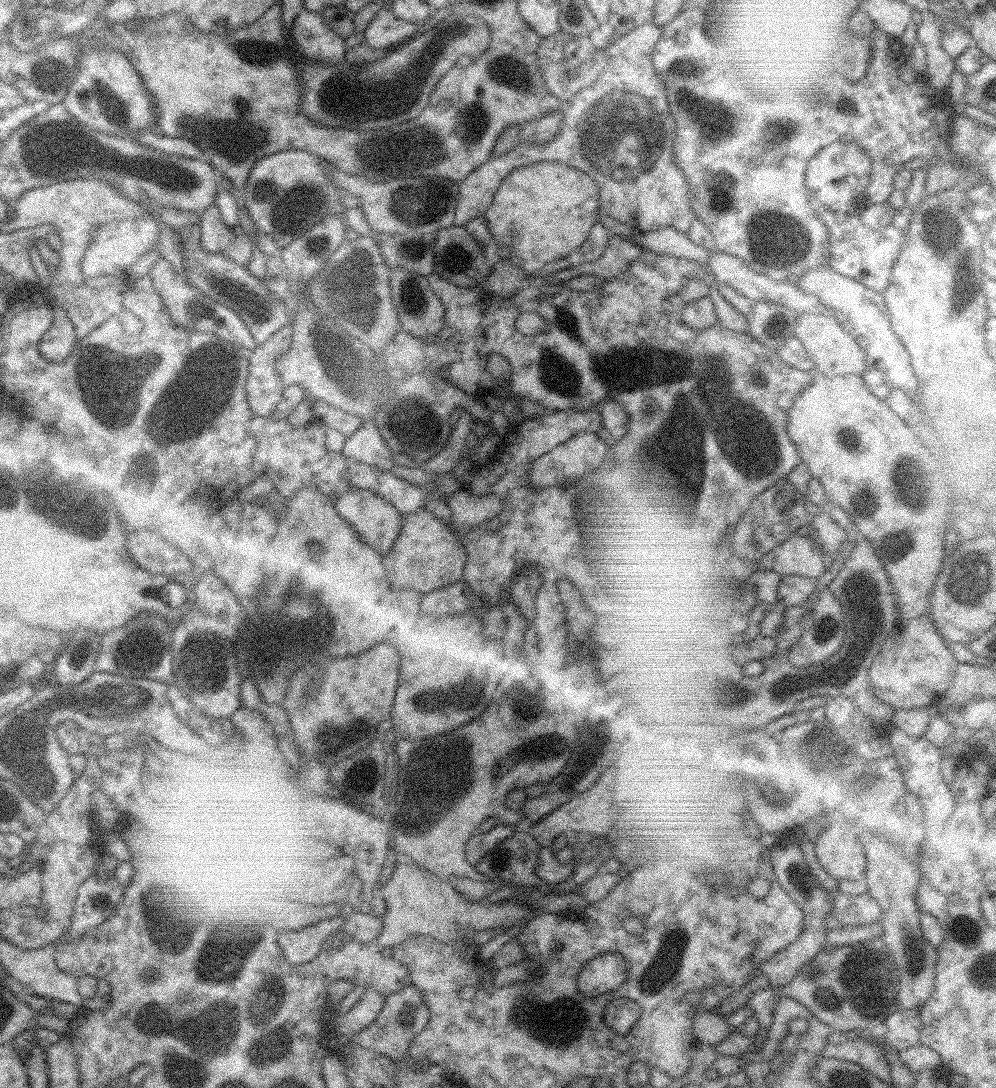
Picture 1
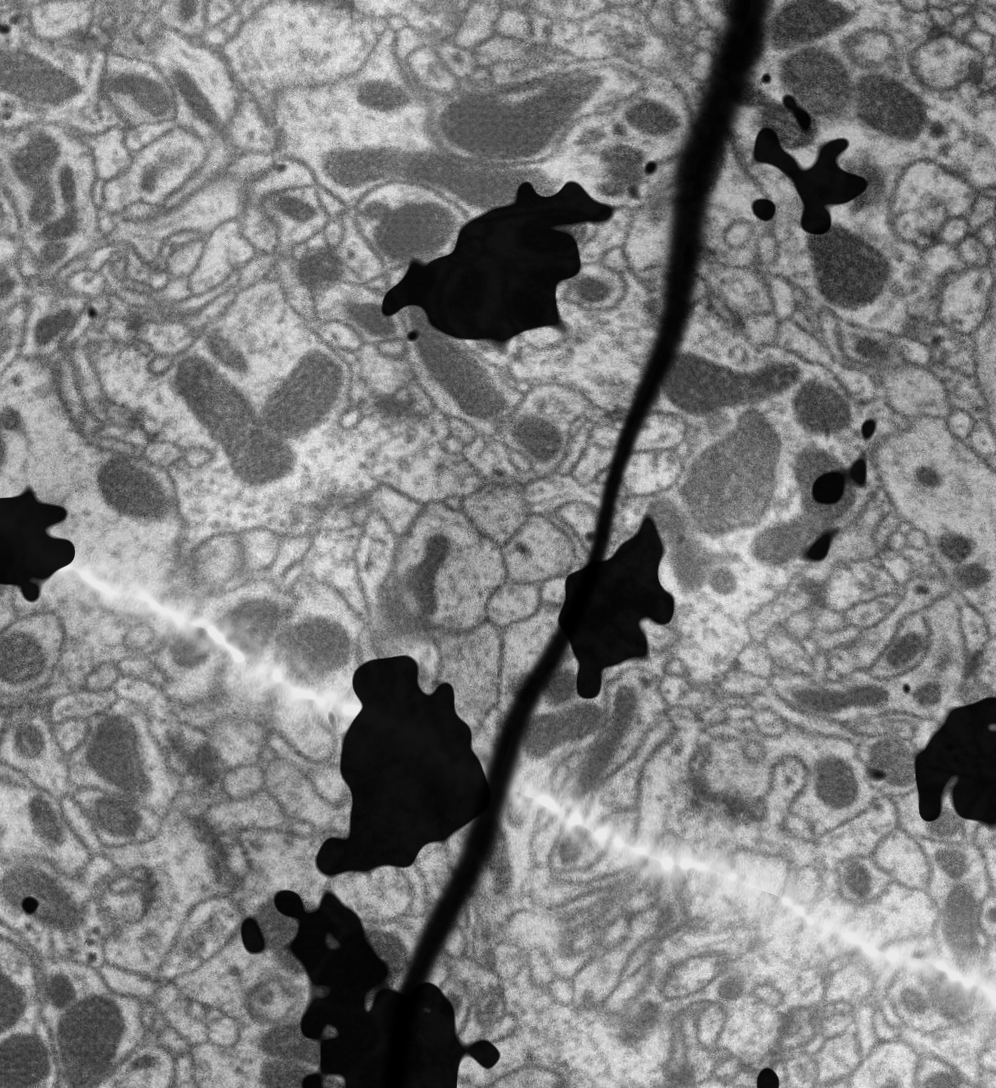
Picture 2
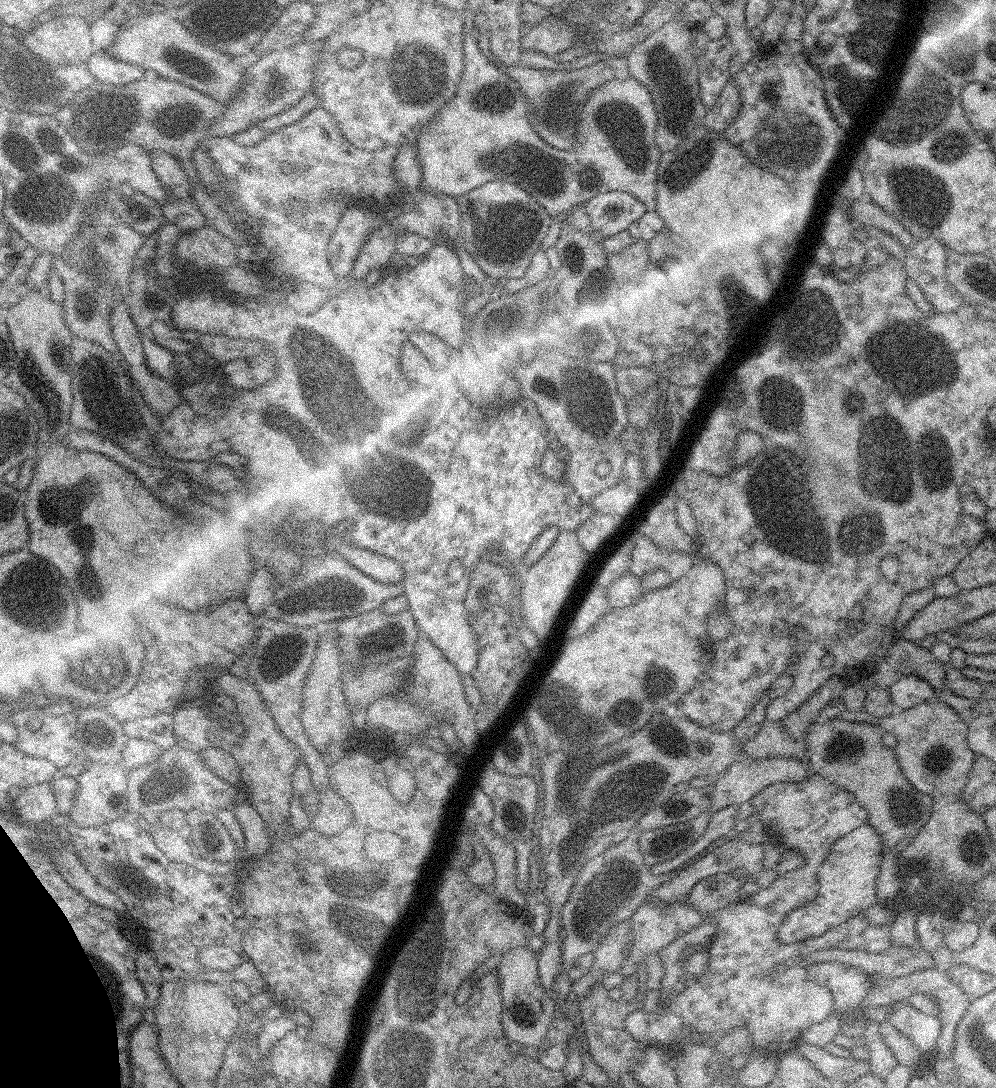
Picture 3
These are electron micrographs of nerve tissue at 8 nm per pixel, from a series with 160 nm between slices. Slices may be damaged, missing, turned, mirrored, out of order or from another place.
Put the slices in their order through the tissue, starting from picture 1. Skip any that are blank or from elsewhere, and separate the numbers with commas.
1, 2, 3

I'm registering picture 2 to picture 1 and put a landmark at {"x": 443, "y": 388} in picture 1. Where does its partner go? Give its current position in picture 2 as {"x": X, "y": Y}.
{"x": 564, "y": 400}

